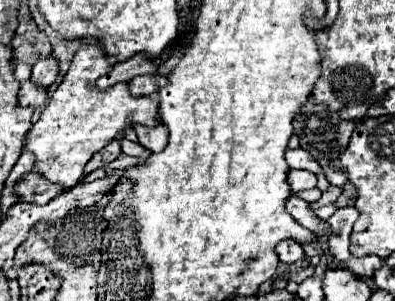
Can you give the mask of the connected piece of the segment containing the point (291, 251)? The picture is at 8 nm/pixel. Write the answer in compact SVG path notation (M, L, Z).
M290 238L290 240L282 240L282 242L276 246L276 254L278 254L280 260L286 262L286 264L292 264L292 262L304 258L302 246L300 246L296 240L292 240L292 238Z

